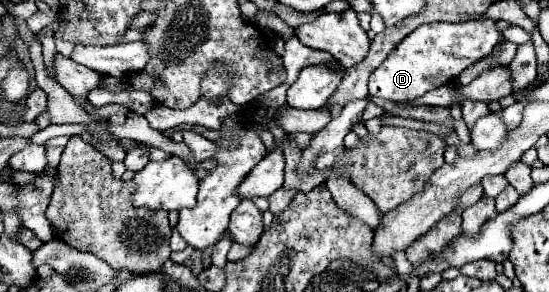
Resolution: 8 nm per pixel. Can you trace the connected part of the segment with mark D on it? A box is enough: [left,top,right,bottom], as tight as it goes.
[370,20,500,102]

